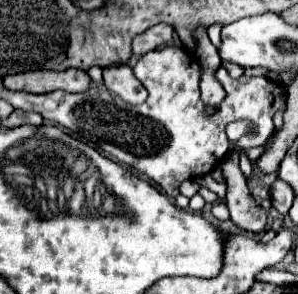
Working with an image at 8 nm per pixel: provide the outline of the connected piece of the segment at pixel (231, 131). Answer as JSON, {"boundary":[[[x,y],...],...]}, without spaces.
{"boundary":[[[240,120],[236,121],[236,123],[229,123],[226,127],[226,134],[231,141],[236,142],[244,134],[248,133],[250,131],[250,128],[250,121]]]}

